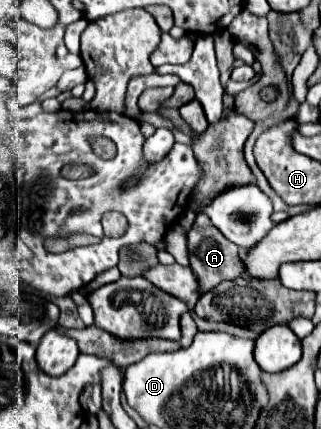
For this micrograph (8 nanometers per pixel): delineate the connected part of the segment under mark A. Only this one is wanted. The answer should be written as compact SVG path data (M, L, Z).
M196 215L192 229L188 231L188 257L190 257L190 269L198 279L200 293L206 293L214 289L224 279L236 279L242 275L242 261L240 261L240 249L228 241L218 229L214 229L212 221L206 215Z

